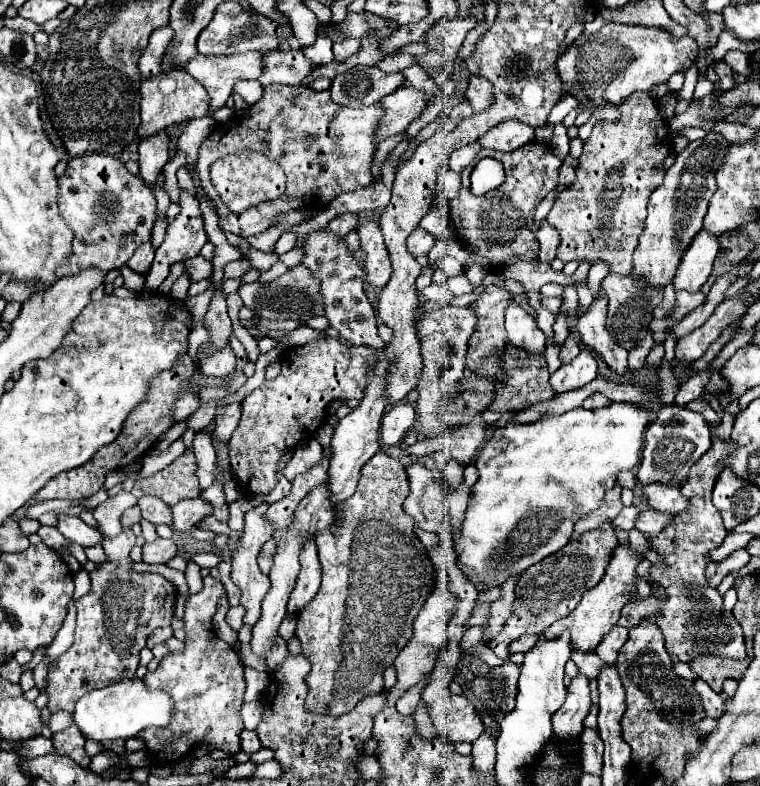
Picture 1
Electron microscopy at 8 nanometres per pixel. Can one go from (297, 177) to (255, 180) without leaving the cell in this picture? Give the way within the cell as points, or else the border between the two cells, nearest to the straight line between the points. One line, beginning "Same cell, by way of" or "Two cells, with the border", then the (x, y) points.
Two cells, with the border (275, 160), (275, 162), (278, 162), (279, 166), (284, 170), (287, 179), (286, 190), (283, 192), (283, 195), (278, 198)

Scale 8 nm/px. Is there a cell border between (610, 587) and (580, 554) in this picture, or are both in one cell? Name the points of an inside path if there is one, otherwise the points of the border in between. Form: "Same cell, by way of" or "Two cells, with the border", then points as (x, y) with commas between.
Two cells, with the border (582, 597), (589, 590), (593, 590), (598, 583), (602, 582), (603, 576), (606, 574), (607, 564), (610, 564), (611, 554), (614, 550)

